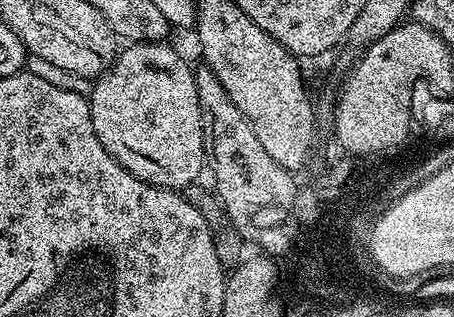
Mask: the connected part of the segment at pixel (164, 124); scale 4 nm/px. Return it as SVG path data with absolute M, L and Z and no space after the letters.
M136 41L126 45L89 92L92 130L103 148L131 174L157 188L180 191L195 181L205 166L207 141L204 116L198 102L196 75L188 64L162 41Z

